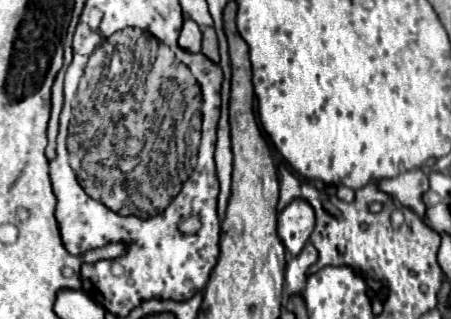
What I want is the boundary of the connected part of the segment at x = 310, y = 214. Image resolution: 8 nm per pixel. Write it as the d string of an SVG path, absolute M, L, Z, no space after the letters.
M294 200L278 216L278 236L290 256L298 256L314 230L314 210L304 200Z

